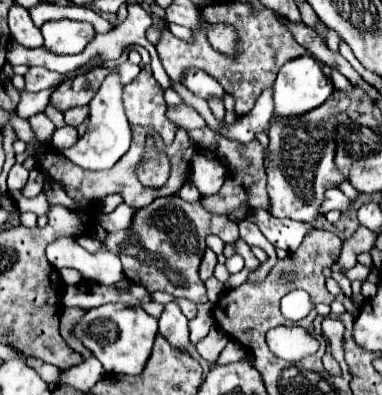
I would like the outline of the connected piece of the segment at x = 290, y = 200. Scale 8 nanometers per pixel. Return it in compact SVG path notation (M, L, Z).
M340 95L340 99L328 99L322 107L308 111L306 115L298 115L298 119L270 119L268 129L268 153L264 159L266 177L268 177L268 197L270 197L270 213L278 219L294 219L294 221L316 221L320 217L320 205L324 199L324 191L338 187L346 181L342 171L336 169L334 163L334 129L336 115L344 113L350 105L348 95Z

